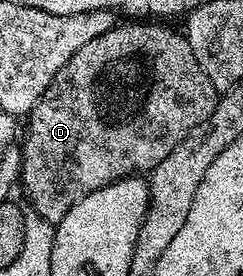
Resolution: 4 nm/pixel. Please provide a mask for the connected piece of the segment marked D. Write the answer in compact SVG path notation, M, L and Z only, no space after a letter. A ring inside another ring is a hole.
M162 22L126 23L130 24L115 23L113 28L100 34L100 38L92 38L92 42L87 42L81 50L76 50L76 54L72 54L72 58L68 58L68 62L64 62L61 70L54 75L48 90L44 90L40 102L36 102L33 112L28 117L30 125L26 128L26 141L21 141L20 144L22 149L22 179L20 184L23 189L26 187L26 196L30 199L31 206L34 207L31 208L33 215L44 218L52 225L58 225L64 218L64 214L68 214L68 210L72 210L72 206L76 206L76 202L88 198L88 194L92 194L109 184L115 184L117 180L126 180L129 176L153 172L156 166L160 166L160 162L164 162L164 158L168 158L168 154L172 154L172 150L176 150L178 143L193 128L206 121L212 114L212 110L216 110L218 105L220 93L212 86L208 74L204 74L200 62L196 62L196 54L192 54L192 46L179 29L177 32L174 28L165 28L162 25L165 23Z

